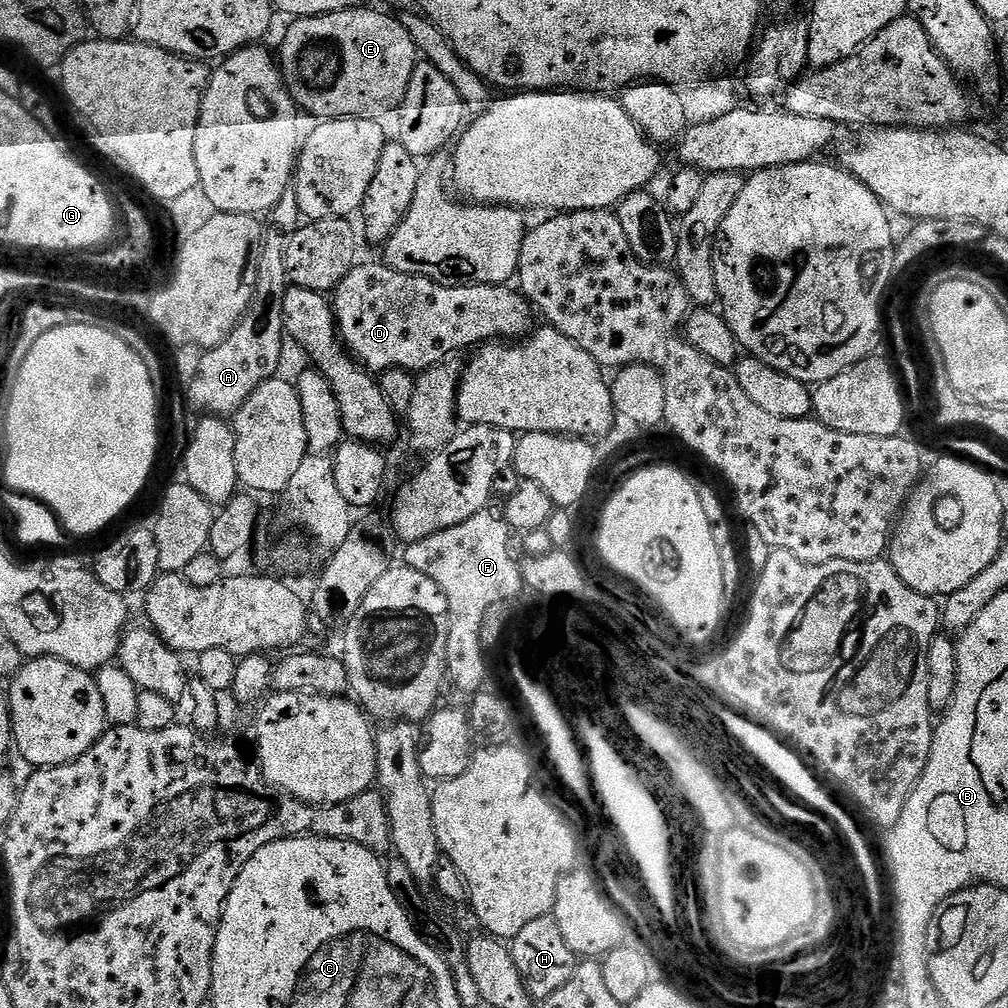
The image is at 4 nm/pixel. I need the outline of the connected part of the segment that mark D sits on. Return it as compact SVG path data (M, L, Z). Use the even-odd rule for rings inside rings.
M357 263L350 274L342 278L334 293L339 337L348 352L372 374L381 374L391 368L419 374L443 365L451 352L460 352L468 347L471 349L481 342L519 342L534 331L533 305L515 287L503 284L459 284L457 288L451 288L430 278L402 274L388 267L387 263L379 263Z

